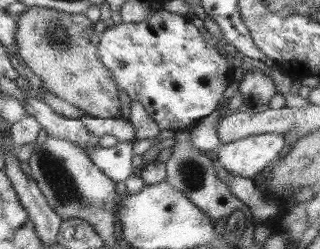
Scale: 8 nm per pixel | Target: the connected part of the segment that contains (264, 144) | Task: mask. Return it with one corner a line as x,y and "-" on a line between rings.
264,133
219,145
212,154
231,175
253,179
278,159
283,145
280,133

